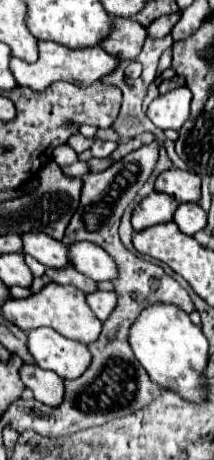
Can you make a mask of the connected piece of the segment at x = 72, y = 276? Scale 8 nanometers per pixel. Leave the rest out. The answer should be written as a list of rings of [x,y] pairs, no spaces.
[[[71,264],[65,266],[65,268],[47,268],[45,274],[47,274],[53,282],[77,286],[77,288],[81,288],[83,292],[93,292],[93,290],[97,290],[97,284],[95,284],[91,278],[79,274]]]

